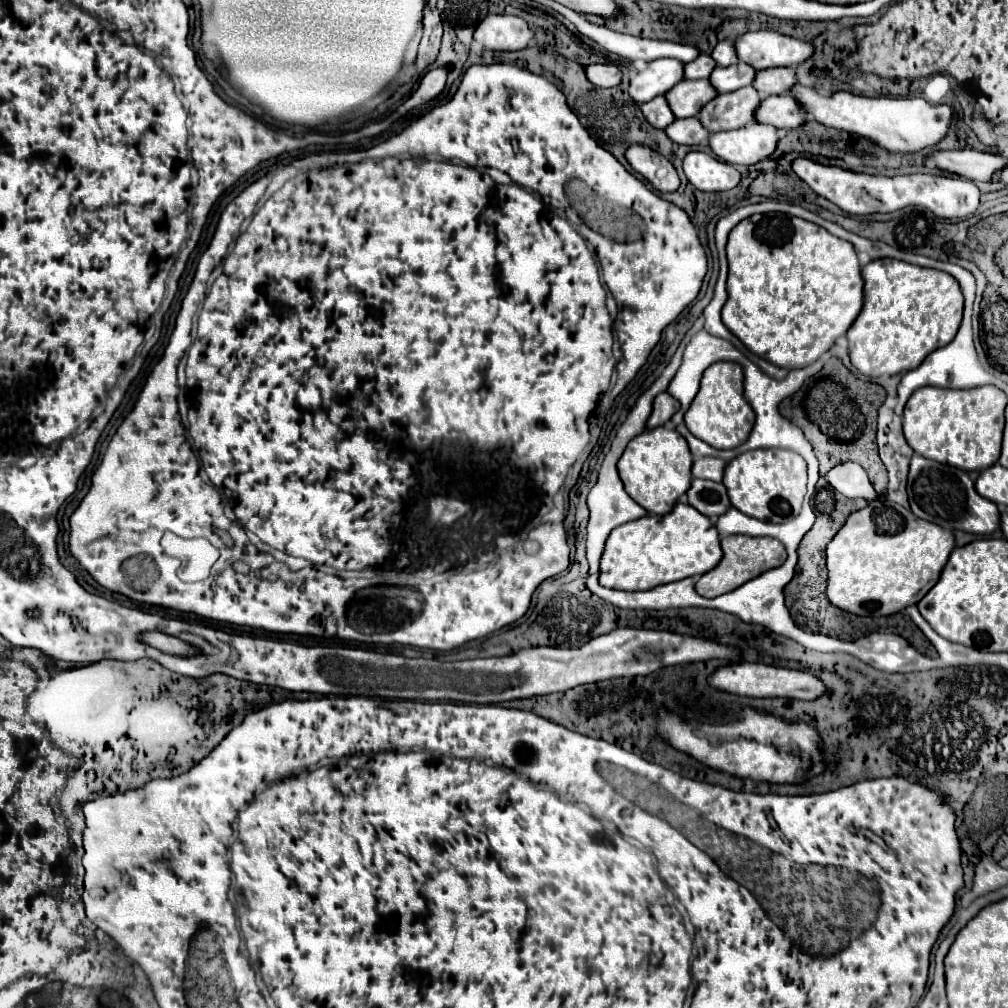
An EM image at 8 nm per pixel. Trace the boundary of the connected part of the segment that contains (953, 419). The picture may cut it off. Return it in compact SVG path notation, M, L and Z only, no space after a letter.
M994 385L976 389L918 389L904 407L904 437L908 445L938 463L964 471L984 471L992 467L1002 449L1006 393Z

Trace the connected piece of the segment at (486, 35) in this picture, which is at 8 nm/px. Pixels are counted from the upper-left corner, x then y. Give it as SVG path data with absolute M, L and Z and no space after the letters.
M488 15L476 27L474 39L490 51L520 51L534 39L534 31L522 17Z

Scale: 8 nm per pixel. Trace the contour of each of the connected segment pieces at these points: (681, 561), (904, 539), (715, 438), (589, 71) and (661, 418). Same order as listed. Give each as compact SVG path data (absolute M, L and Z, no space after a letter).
M676 503L674 511L664 517L646 515L624 523L610 533L600 563L600 585L624 591L652 589L684 577L704 575L714 569L720 559L720 537L712 519L700 515L692 505Z
M874 499L860 511L854 511L842 529L834 535L834 539L826 547L826 565L828 565L828 587L826 595L832 605L844 609L854 615L892 615L908 605L916 605L932 585L938 583L938 577L954 549L954 535L938 527L936 523L928 523L924 519L916 519L910 509L904 509L898 503L888 499Z
M718 361L710 365L708 371L704 371L700 391L684 415L686 427L694 437L706 441L716 449L736 449L748 439L754 427L754 411L742 395L742 381L742 367L732 361Z
M588 65L586 67L586 77L596 85L596 87L616 87L622 83L622 71L612 65Z
M660 393L654 399L654 411L652 411L646 427L654 429L654 427L660 427L660 425L666 425L678 409L680 409L680 403L670 393Z

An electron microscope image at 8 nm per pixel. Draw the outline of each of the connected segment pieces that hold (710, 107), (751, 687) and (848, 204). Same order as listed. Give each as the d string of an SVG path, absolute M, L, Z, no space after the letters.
M748 85L738 91L718 95L700 111L698 119L710 133L740 129L754 121L754 113L760 107L760 101L762 99L758 91L752 85Z
M738 663L738 665L718 667L710 675L710 685L714 685L716 689L722 689L722 691L728 691L728 693L736 693L736 695L790 697L790 699L802 699L802 701L812 701L826 693L826 685L808 671L772 667L772 665L764 665L764 663Z
M796 157L792 163L792 169L818 195L826 197L828 201L832 201L834 205L838 205L842 211L846 211L850 215L892 213L906 205L922 205L922 207L930 209L936 217L958 219L958 217L966 217L966 215L974 215L980 205L980 189L974 185L974 181L964 179L964 177L926 175L926 173L878 177L878 175L848 171L842 167L822 165L818 161L806 159L806 157Z

